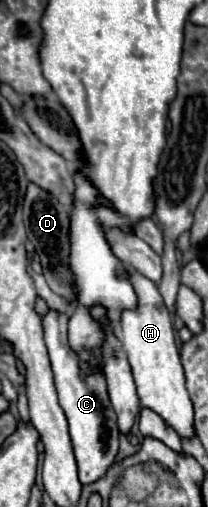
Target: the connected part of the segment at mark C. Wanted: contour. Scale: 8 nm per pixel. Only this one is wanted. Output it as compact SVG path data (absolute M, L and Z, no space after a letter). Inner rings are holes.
M50 310L42 324L44 324L44 340L46 340L48 356L52 362L54 384L58 390L58 402L68 418L68 428L70 428L72 444L74 444L80 482L92 484L106 476L108 468L116 462L116 454L118 454L118 426L116 426L114 408L108 400L106 380L102 372L96 368L96 360L92 360L94 364L92 374L84 374L80 370L78 356L68 346L68 314L58 314Z

